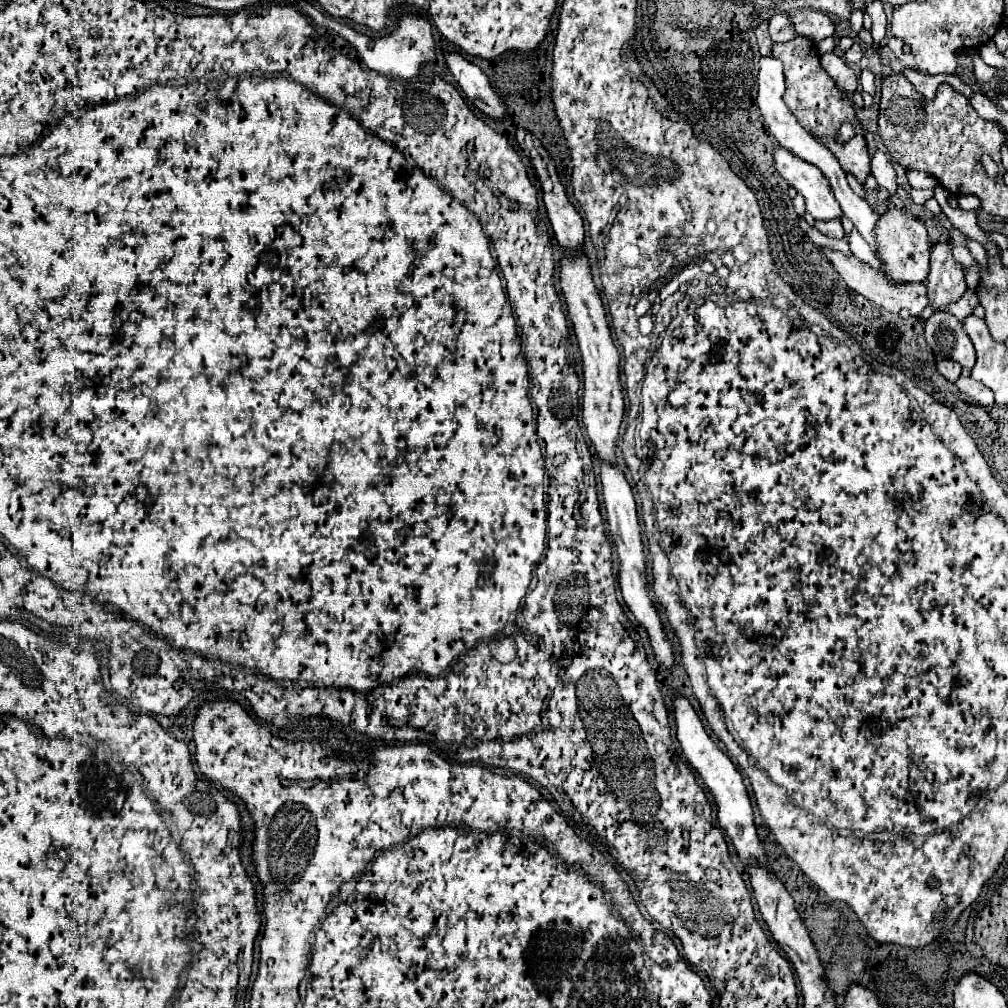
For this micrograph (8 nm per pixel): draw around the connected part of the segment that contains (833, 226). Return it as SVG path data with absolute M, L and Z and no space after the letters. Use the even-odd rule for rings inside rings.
M816 221L814 229L824 233L826 237L836 237L836 239L844 237L844 227L840 221Z

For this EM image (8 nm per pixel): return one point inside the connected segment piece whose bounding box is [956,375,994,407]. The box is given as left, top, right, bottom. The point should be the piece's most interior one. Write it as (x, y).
(967, 385)

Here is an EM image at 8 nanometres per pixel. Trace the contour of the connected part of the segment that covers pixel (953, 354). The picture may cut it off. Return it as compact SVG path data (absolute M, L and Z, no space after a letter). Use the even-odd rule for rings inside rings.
M936 313L926 321L926 341L936 359L954 359L972 369L976 361L974 345L962 329L962 321L948 313Z

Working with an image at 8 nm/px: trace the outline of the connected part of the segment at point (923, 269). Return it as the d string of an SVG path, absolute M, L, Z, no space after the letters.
M890 209L876 223L876 257L880 261L880 271L896 283L922 283L928 277L928 259L930 259L930 239L926 225L912 213Z

